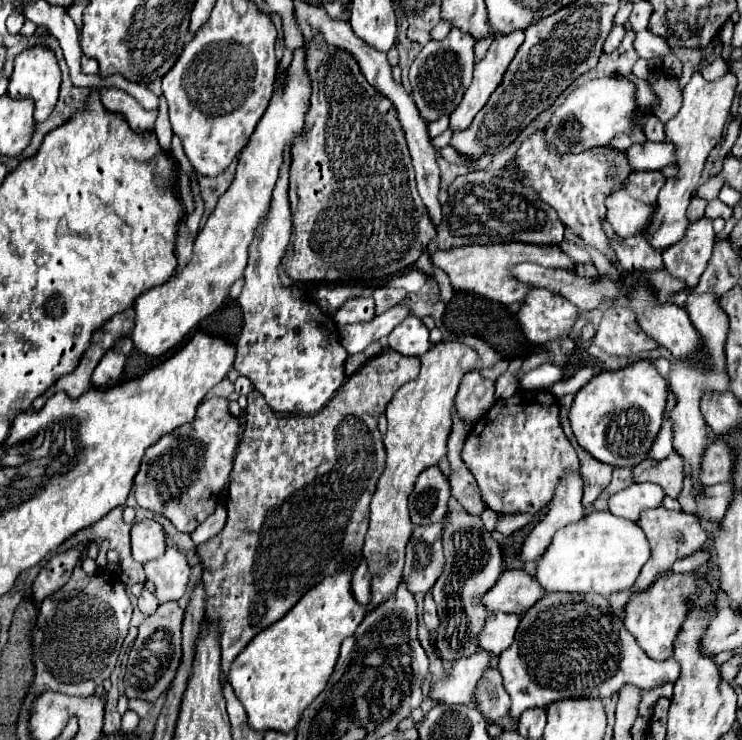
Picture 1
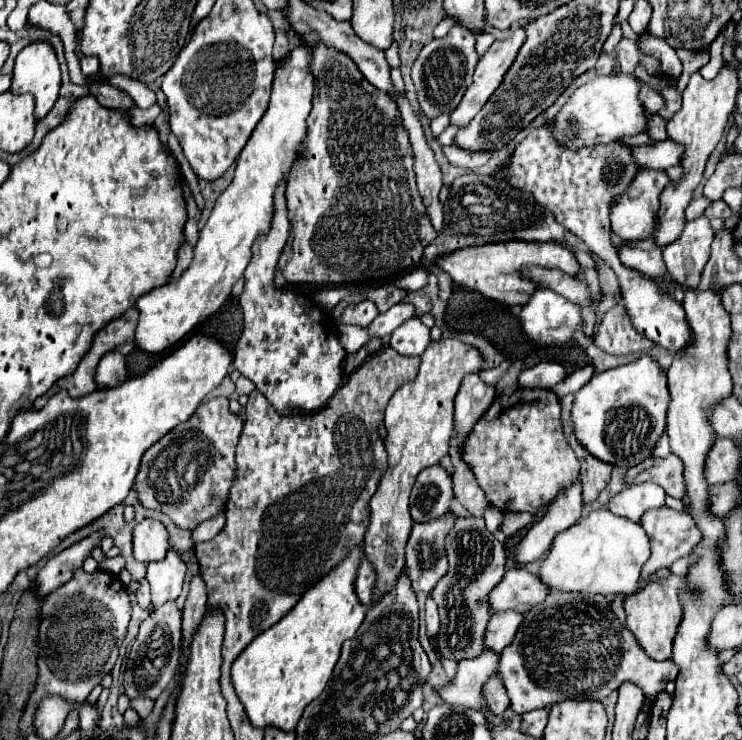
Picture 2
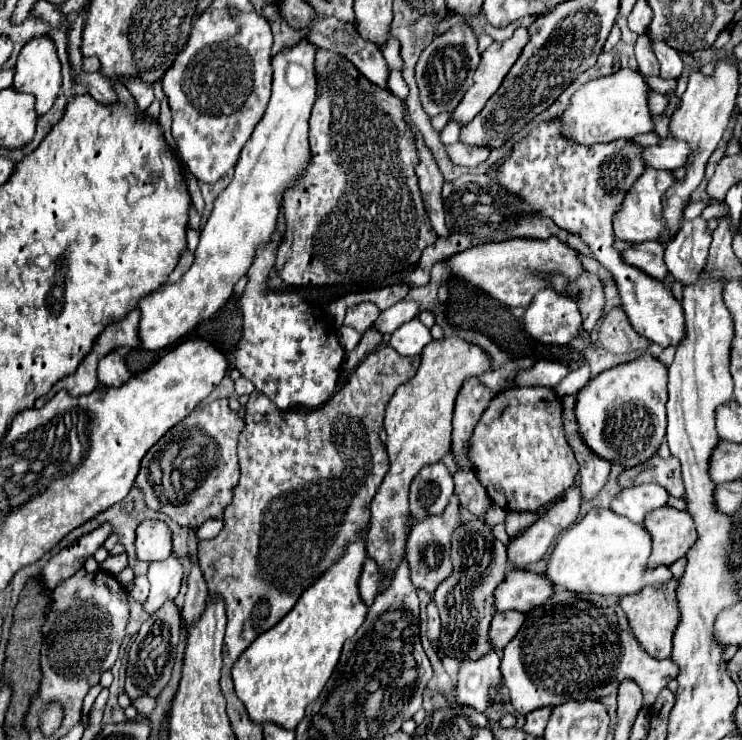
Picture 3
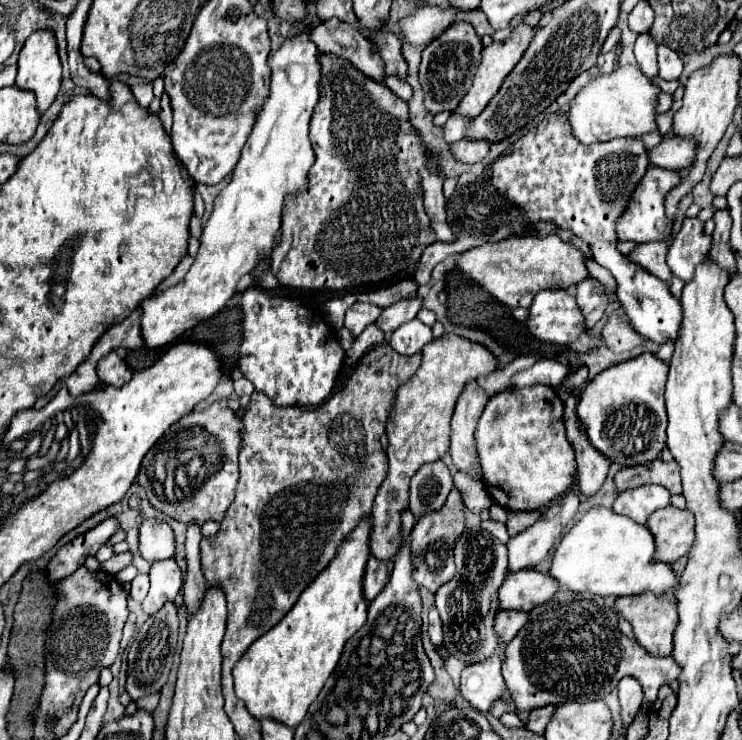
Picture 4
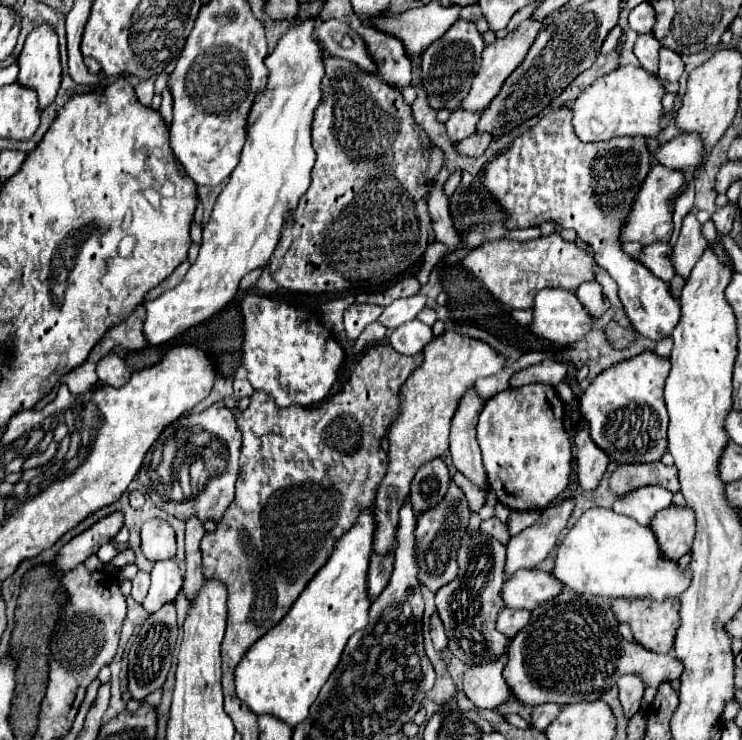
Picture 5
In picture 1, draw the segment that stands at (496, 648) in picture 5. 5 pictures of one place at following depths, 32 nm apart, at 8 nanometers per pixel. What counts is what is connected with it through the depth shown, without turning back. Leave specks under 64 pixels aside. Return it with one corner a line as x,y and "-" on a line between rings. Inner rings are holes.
448,512
444,524
444,572
432,586
432,596
438,606
440,626
436,630
436,650
442,660
456,660
462,656
472,656
480,648
476,644
476,636
480,634
486,608
482,606
482,594
494,586
494,582
502,574
502,552
492,534
484,528
478,516
468,512

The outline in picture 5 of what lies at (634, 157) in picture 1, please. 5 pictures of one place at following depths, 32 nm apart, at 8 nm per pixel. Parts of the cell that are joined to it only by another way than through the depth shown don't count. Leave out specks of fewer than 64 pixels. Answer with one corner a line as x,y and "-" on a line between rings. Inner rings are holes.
680,134
674,140
660,144
654,158
658,164
672,168
672,170
686,170
686,168
696,168
700,164
704,150
704,142
700,136
692,134

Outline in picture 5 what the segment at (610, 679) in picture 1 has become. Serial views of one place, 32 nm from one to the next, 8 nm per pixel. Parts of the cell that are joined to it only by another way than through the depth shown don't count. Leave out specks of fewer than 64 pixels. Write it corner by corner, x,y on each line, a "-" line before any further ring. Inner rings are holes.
562,590
550,602
530,612
530,622
508,644
508,662
504,678
514,698
524,706
540,706
546,702
594,702
598,696
616,686
624,674
636,674
646,688
644,708
648,708
662,682
672,682
682,674
682,664
674,654
656,654
628,642
618,632
618,620
610,610
610,602
600,596
584,596

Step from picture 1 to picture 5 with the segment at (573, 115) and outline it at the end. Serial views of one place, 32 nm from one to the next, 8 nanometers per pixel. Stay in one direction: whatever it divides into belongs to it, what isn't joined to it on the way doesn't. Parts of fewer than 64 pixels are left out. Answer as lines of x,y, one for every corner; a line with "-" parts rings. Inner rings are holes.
618,66
614,72
600,76
594,84
584,88
582,94
574,100
574,106
572,106
574,132
582,142
600,142
616,136
658,136
662,132
660,118
664,114
660,104
662,96
664,96
664,88
658,76
650,76
640,66

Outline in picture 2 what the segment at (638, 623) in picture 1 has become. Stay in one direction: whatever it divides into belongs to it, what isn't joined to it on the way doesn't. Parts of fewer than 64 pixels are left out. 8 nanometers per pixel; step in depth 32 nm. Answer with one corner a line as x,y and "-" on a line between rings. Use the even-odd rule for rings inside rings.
670,574
668,578
650,582
646,588
630,594
624,602
626,628
636,636
638,644
654,660
668,660
672,656
672,642
682,620
682,604
678,598
680,588
684,588
684,576

